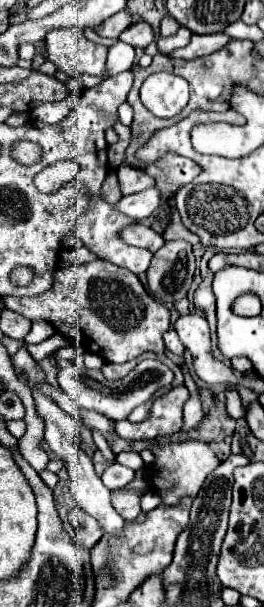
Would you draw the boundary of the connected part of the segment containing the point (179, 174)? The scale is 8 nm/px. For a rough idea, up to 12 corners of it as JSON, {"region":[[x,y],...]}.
{"region":[[177,155],[143,167],[161,192],[159,217],[171,225],[171,199],[199,167]]}

